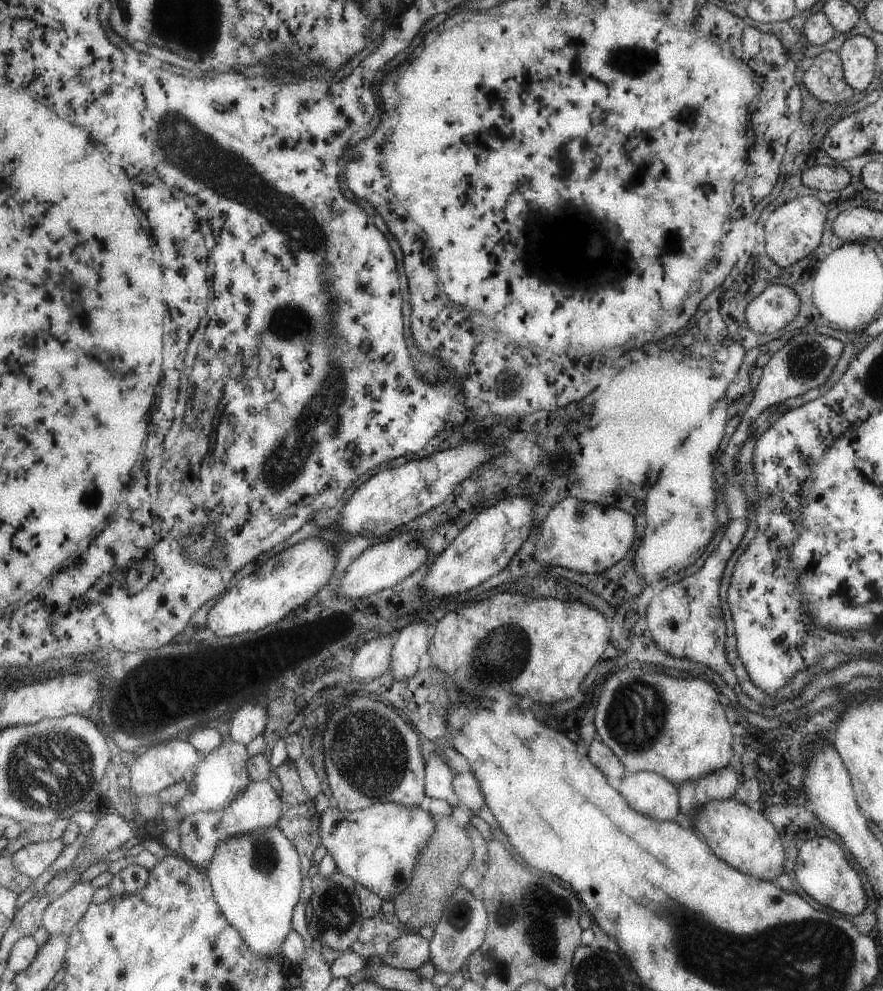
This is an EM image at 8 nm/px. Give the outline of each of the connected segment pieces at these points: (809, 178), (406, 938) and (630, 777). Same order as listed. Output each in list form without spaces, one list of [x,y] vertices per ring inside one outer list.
[[[815,165],[801,174],[803,187],[826,193],[845,188],[849,181],[849,172],[839,166]]]
[[[413,932],[397,938],[383,954],[382,961],[393,968],[418,971],[421,966],[430,962],[431,958],[432,944]]]
[[[647,771],[627,772],[617,786],[616,789],[629,798],[629,806],[639,814],[657,822],[674,821],[680,796],[677,796],[675,785],[669,784],[663,776]]]

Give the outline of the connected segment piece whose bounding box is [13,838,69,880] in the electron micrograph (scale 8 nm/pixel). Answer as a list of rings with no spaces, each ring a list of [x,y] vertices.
[[[64,839],[34,843],[13,854],[15,868],[34,880],[43,875],[49,866],[65,852],[69,842]]]

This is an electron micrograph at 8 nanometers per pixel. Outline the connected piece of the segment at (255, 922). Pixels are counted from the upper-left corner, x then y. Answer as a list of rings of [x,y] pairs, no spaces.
[[[279,826],[255,830],[255,834],[243,834],[223,842],[207,869],[216,898],[225,917],[240,931],[242,938],[248,943],[249,950],[257,956],[265,958],[282,958],[285,938],[293,930],[293,918],[299,896],[303,890],[303,872],[300,851]]]

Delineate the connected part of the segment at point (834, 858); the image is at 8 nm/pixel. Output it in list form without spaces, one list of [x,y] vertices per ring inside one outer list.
[[[814,837],[806,842],[803,842],[799,846],[799,852],[797,852],[797,859],[794,865],[796,885],[801,888],[803,893],[809,895],[815,902],[821,904],[821,906],[829,906],[835,912],[842,913],[843,915],[859,915],[863,908],[866,907],[866,896],[863,892],[863,886],[861,886],[861,880],[857,876],[857,872],[845,862],[845,856],[843,852],[839,850],[839,846],[832,842],[829,838]]]

